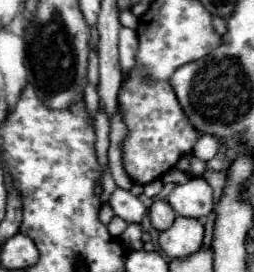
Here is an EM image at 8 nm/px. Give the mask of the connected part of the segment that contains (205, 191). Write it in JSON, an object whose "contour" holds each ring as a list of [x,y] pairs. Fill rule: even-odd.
{"contour":[[[191,177],[185,185],[177,185],[167,201],[177,215],[201,219],[213,211],[213,189],[205,179]]]}

